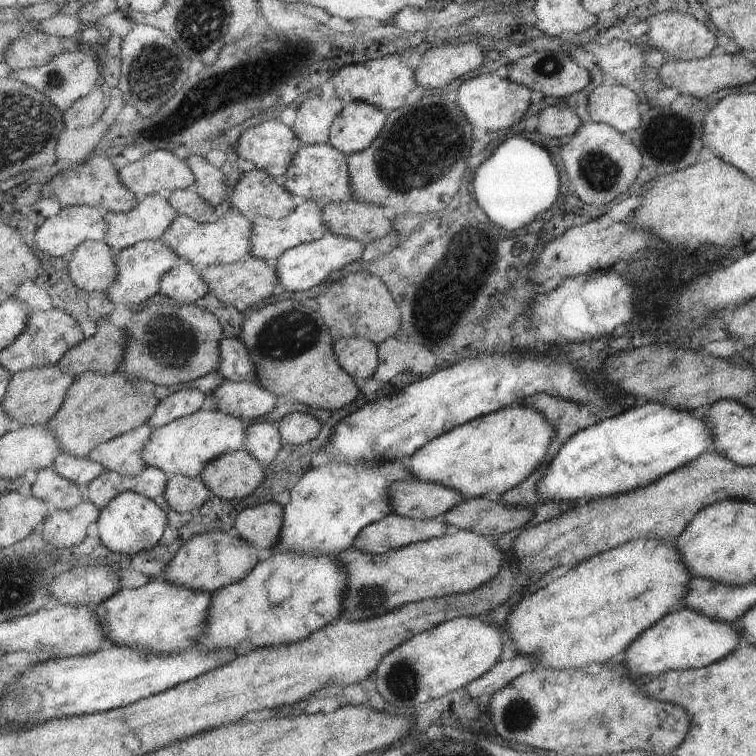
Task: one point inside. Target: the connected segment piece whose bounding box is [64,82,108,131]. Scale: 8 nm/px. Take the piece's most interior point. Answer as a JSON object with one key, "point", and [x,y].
{"point":[86,110]}

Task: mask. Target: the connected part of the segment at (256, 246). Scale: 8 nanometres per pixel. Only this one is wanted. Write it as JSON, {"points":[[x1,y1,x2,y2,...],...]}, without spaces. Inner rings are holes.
{"points":[[253,169,243,174,234,186,232,204,245,217,253,221,250,236,250,253,264,261,279,259,287,250,323,238,330,231,322,221,322,209,313,200,295,198,280,180,267,171]]}

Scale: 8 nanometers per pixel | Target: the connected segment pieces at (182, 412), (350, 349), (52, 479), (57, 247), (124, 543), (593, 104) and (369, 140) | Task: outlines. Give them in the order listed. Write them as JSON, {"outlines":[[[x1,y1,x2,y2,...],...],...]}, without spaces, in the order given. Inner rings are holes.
{"outlines":[[[182,386,161,400,147,423,153,430,161,428,170,422,197,413,205,406,205,400,207,400,207,395,204,392,189,386]],[[347,337,334,343,334,349,341,366,355,380,367,380,379,368,377,345,370,340]],[[51,467,38,471,38,479,31,486,31,491,33,497,62,511,79,506,85,500,74,482,62,477]],[[89,205,62,207,56,215,47,217,45,222,38,228,38,231,34,234,34,248,40,254,61,257,72,253,85,241,104,241,108,235,105,213,107,211]],[[136,492,121,493,102,509,97,522,98,534,102,543,110,550,120,552,123,556,131,557,133,554,146,556,151,549,157,549,159,540,167,528,167,511,159,508,152,498]],[[599,85,587,95,589,122,603,123,625,135,639,126,639,103,640,96,623,85]],[[368,102,346,103,331,125,328,144,347,156,367,150,386,128,388,115]]]}

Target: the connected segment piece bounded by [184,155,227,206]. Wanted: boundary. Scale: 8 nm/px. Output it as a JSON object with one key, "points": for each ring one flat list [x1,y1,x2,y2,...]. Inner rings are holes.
{"points":[[192,156,185,159,195,175,195,184,191,187,199,196,202,196,209,204,217,206,223,202,227,192,227,177,219,168,211,166,204,156]]}

